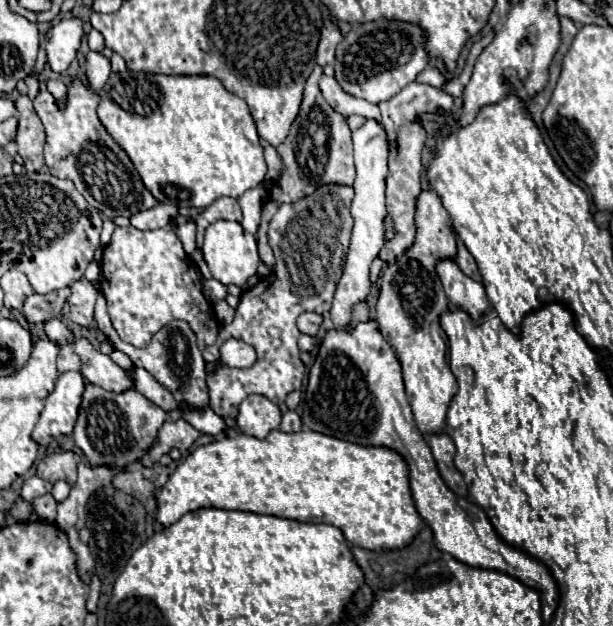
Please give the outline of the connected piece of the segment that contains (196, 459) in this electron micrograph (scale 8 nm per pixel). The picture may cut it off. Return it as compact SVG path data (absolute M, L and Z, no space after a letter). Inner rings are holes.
M302 429L298 433L270 431L266 439L238 433L234 437L200 445L176 467L168 483L158 491L156 503L154 519L162 529L176 523L182 515L202 507L238 509L304 523L328 523L338 527L348 543L372 551L408 545L422 525L408 485L408 467L396 451L384 447L360 447L312 429Z

